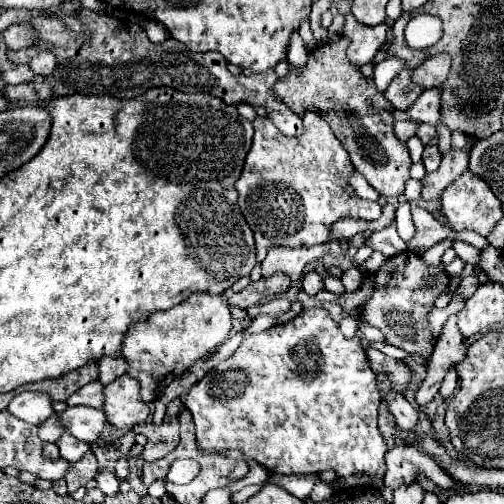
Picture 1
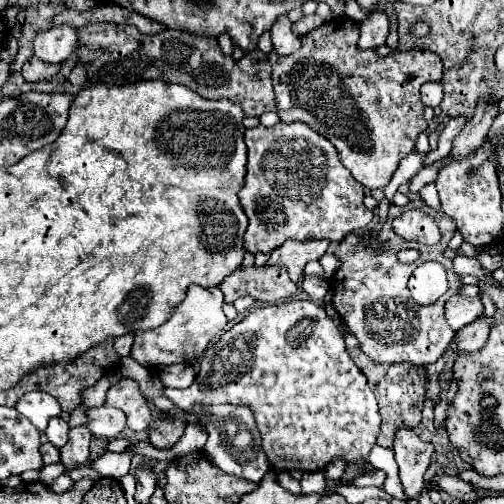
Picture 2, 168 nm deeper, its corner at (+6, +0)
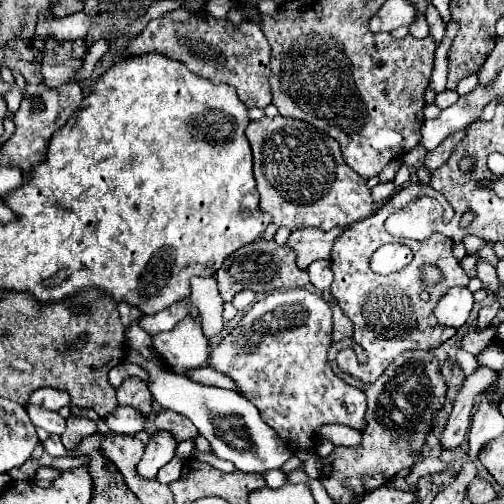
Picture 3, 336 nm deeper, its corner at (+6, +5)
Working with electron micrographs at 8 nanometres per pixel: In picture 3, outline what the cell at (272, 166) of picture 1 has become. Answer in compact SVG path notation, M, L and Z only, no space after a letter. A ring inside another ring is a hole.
M281 115L251 121L245 133L253 149L255 181L261 195L259 207L273 217L277 227L289 227L291 231L319 227L329 231L333 227L349 227L373 213L367 179L343 161L339 143L327 133Z

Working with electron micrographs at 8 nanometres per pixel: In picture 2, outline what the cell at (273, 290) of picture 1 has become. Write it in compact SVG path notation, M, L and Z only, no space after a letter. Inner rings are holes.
M283 266L237 268L219 284L219 288L223 290L227 302L235 302L241 296L251 296L259 302L273 304L287 300L297 292L297 284L289 278Z

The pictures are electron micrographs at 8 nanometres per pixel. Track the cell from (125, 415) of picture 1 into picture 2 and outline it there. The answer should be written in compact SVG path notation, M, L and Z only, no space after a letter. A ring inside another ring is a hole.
M121 378L117 384L113 384L107 392L109 406L115 406L125 412L127 416L127 428L141 432L151 426L151 410L149 402L141 396L139 384L131 378Z

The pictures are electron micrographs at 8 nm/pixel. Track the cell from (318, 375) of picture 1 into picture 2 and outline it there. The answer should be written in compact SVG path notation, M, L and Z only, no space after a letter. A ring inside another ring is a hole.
M291 300L291 302L283 302L283 304L267 304L267 306L261 306L261 308L253 308L241 322L237 322L235 326L231 326L215 344L209 346L209 350L205 350L205 354L199 358L199 372L197 372L197 378L195 382L185 388L185 390L177 390L177 388L165 388L165 394L177 404L181 406L185 412L197 412L195 406L201 408L201 414L209 414L209 406L213 404L235 404L235 406L247 406L253 416L255 416L255 424L261 432L261 446L263 446L263 452L267 454L267 460L269 464L279 470L279 472L291 472L291 470L301 470L301 472L315 472L315 470L323 470L327 464L331 464L333 460L341 458L343 462L347 464L359 464L363 466L365 474L375 474L377 468L369 464L367 456L371 452L371 448L375 446L375 438L379 434L379 422L381 422L381 416L379 416L379 408L377 408L377 400L375 400L375 394L373 390L367 386L367 378L365 374L357 368L357 364L351 360L349 352L347 352L347 346L345 346L345 340L339 332L339 328L335 326L335 322L327 316L327 312L313 304L311 300Z

